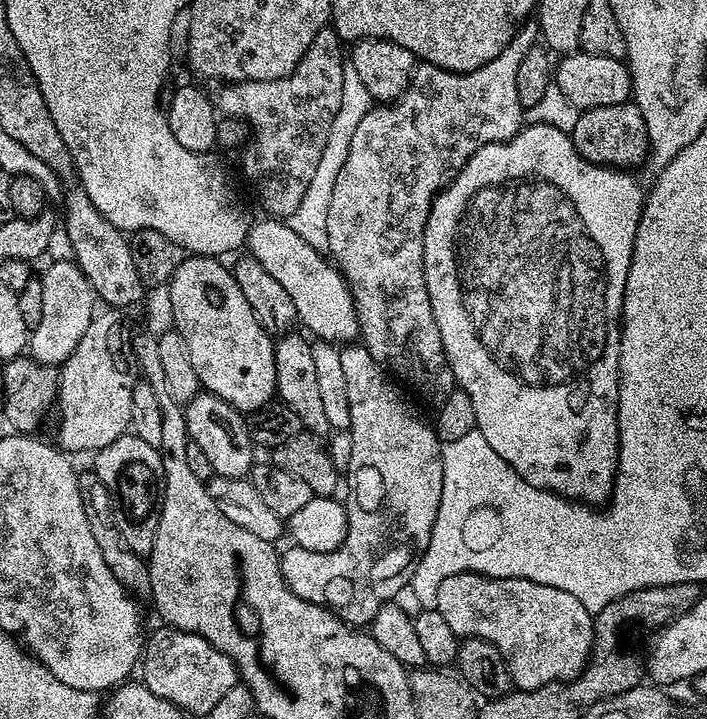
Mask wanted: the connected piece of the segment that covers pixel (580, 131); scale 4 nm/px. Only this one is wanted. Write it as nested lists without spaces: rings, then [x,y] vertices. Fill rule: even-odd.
[[[632,102],[583,109],[570,135],[572,145],[576,147],[580,157],[592,164],[611,166],[617,170],[632,170],[635,169],[635,164],[640,164],[643,160],[645,163],[650,156],[646,122]]]

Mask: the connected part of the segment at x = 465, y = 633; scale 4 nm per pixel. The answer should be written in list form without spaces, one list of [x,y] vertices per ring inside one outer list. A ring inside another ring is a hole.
[[[459,572],[450,578],[446,578],[442,582],[442,586],[438,586],[435,609],[438,614],[442,614],[442,618],[446,618],[446,622],[450,625],[450,630],[454,630],[457,638],[485,640],[494,646],[498,646],[498,650],[508,667],[508,673],[513,685],[521,692],[533,692],[535,688],[541,688],[547,684],[559,684],[566,680],[573,680],[574,677],[584,671],[592,654],[593,613],[588,612],[586,606],[582,606],[582,602],[578,602],[578,598],[574,598],[574,594],[566,594],[566,590],[554,590],[554,586],[542,586],[542,582],[530,582],[526,578],[483,576],[481,572]]]

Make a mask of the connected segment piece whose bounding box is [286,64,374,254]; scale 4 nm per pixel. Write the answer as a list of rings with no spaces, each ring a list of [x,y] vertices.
[[[346,64],[342,74],[342,100],[338,102],[338,114],[330,126],[330,134],[326,138],[322,158],[318,158],[314,178],[310,178],[302,202],[286,220],[294,234],[298,234],[298,238],[302,238],[312,249],[321,254],[328,252],[326,214],[330,210],[330,194],[334,194],[336,175],[341,172],[342,166],[346,162],[346,154],[350,154],[350,141],[354,138],[354,130],[358,127],[358,122],[362,122],[362,118],[366,118],[366,114],[373,106],[374,101],[370,90],[366,90],[362,78],[358,78],[358,70],[355,70],[350,64]]]

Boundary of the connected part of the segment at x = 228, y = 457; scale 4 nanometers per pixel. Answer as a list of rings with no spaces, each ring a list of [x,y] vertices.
[[[201,390],[186,406],[184,417],[188,423],[189,441],[202,446],[202,454],[206,454],[206,459],[210,462],[215,475],[244,478],[251,473],[254,445],[248,436],[245,417],[241,413],[214,393]]]

